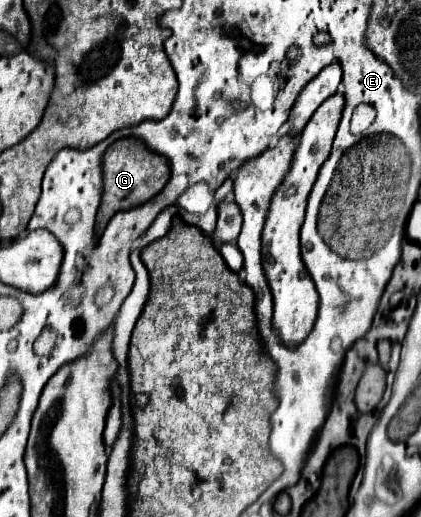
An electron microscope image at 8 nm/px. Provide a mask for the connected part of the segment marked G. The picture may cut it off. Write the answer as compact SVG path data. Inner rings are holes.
M127 137L127 139L115 141L107 149L105 159L103 159L103 201L97 215L95 235L99 237L103 233L105 225L117 211L125 211L129 207L141 205L149 201L151 197L155 197L165 187L169 177L171 177L169 161L163 155L151 151L141 139Z

